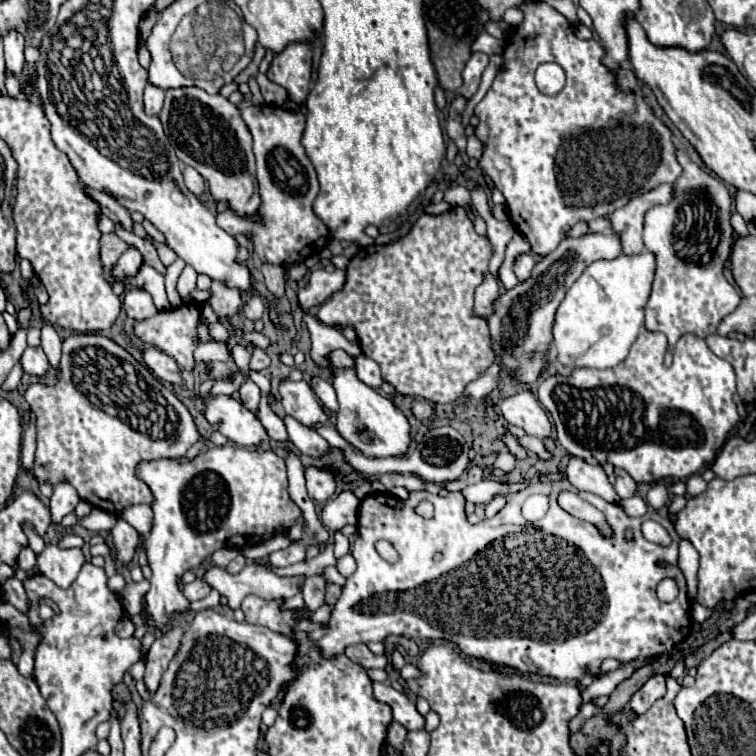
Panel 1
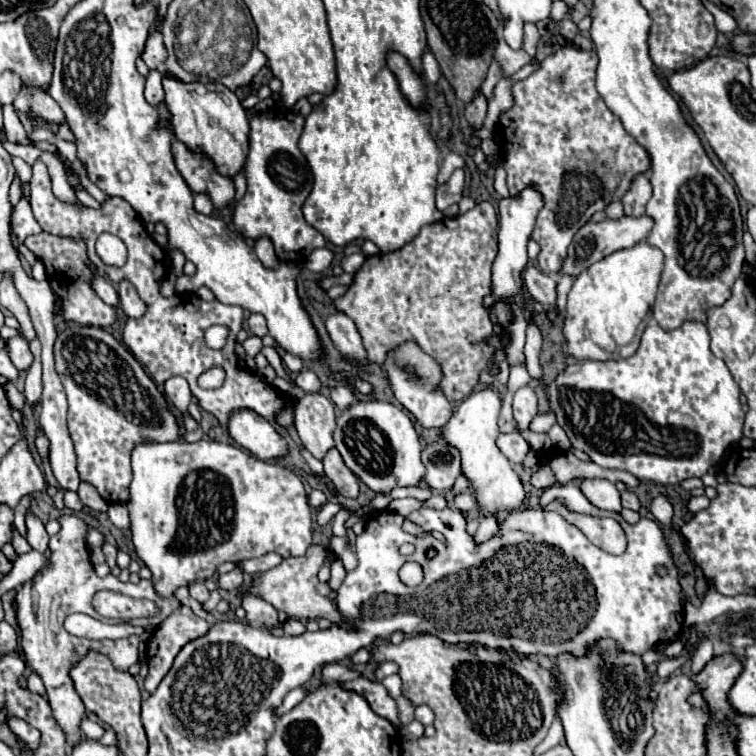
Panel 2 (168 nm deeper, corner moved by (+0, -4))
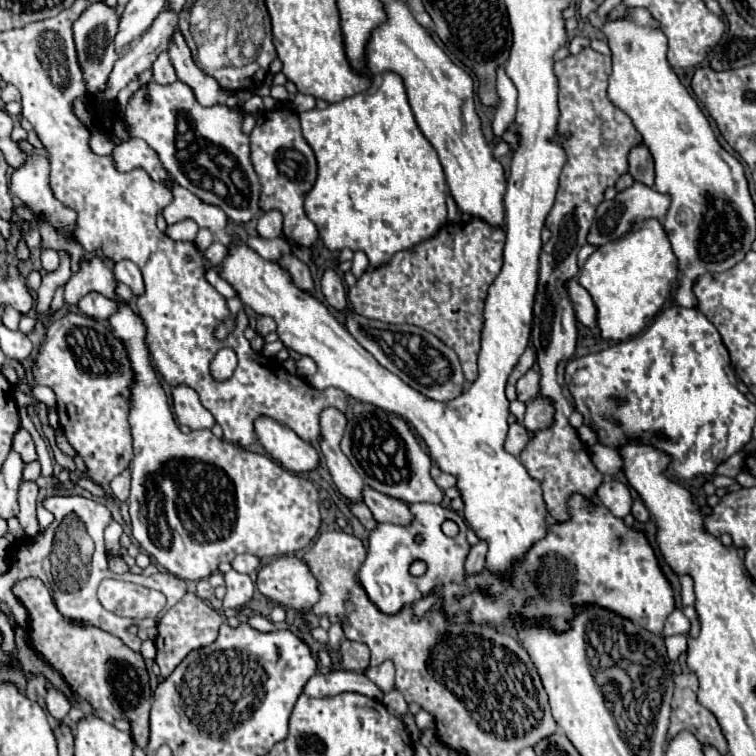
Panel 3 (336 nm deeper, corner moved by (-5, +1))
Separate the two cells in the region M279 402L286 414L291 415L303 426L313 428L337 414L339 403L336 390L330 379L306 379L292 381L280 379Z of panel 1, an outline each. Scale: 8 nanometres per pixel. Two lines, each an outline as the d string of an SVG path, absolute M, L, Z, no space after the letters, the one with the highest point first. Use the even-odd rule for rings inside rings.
M286 377L280 379L279 384L279 402L282 403L282 408L303 426L313 428L331 419L306 377L300 381L292 381Z
M314 377L314 379L309 379L309 384L312 386L314 393L318 396L321 405L324 406L325 412L330 416L337 414L339 403L336 390L334 390L330 379L326 378L326 381L324 381L324 379Z

